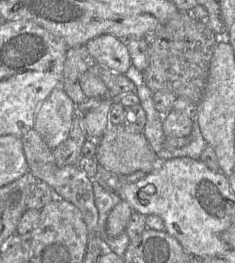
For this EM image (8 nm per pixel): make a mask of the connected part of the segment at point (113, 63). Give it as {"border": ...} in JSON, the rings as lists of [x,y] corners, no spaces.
{"border":[[[103,34],[89,40],[85,45],[97,63],[115,73],[125,74],[132,65],[126,40]]]}

